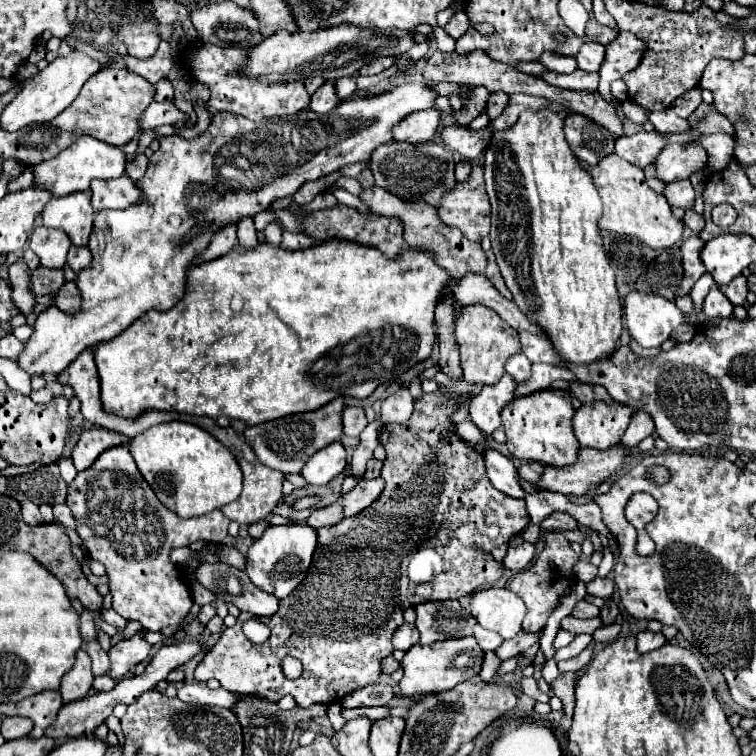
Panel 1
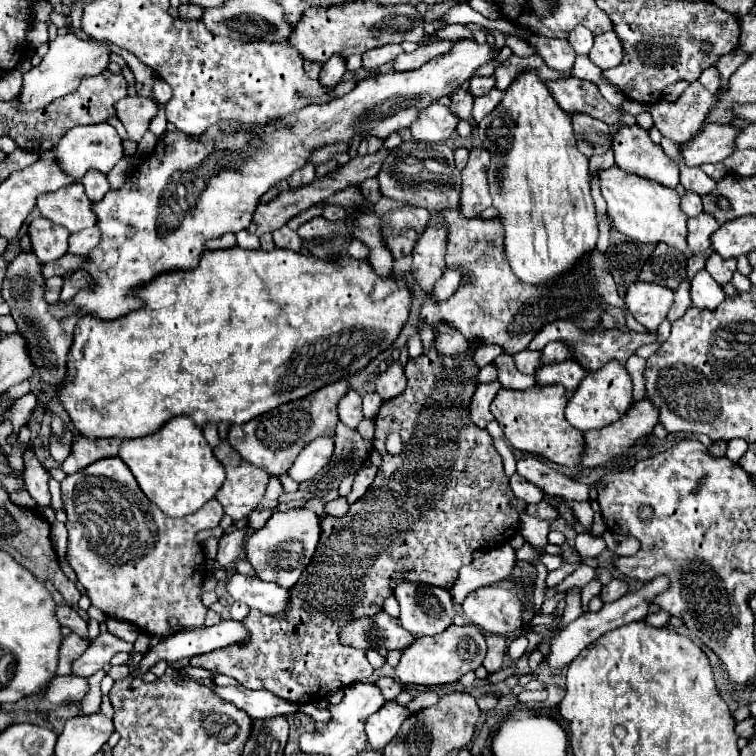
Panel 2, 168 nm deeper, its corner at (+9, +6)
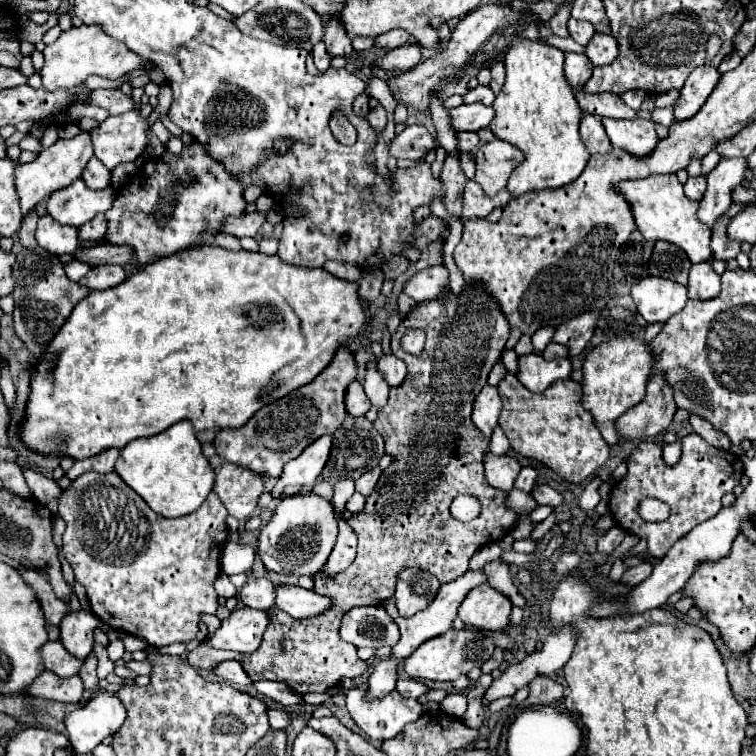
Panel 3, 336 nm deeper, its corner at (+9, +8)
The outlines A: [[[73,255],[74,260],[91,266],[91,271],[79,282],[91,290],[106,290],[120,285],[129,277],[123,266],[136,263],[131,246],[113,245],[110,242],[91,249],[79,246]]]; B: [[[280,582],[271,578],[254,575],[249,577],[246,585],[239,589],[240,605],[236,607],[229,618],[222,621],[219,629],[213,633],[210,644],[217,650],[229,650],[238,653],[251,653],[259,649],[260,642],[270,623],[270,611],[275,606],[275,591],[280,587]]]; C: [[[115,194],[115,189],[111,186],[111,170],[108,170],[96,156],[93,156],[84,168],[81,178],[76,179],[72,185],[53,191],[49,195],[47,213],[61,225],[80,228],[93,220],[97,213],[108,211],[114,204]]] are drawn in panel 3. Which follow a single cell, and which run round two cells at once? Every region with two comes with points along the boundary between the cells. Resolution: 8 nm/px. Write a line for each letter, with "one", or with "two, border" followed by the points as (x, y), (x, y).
A: two, border (123, 265), (105, 263), (94, 265), (91, 268)
B: two, border (240, 605), (259, 607), (269, 611)
C: two, border (81, 177), (83, 182), (90, 188), (101, 189), (105, 186), (110, 186)

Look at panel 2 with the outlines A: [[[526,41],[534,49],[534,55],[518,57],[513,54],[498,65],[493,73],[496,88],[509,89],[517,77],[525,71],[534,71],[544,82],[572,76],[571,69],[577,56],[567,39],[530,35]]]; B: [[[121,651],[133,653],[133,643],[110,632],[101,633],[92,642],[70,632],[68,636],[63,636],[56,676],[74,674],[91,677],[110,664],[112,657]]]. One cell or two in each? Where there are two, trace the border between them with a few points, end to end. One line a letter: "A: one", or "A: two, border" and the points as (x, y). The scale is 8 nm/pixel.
A: two, border (534, 54), (551, 68), (570, 71)
B: two, border (89, 642), (85, 651), (72, 663), (73, 673)

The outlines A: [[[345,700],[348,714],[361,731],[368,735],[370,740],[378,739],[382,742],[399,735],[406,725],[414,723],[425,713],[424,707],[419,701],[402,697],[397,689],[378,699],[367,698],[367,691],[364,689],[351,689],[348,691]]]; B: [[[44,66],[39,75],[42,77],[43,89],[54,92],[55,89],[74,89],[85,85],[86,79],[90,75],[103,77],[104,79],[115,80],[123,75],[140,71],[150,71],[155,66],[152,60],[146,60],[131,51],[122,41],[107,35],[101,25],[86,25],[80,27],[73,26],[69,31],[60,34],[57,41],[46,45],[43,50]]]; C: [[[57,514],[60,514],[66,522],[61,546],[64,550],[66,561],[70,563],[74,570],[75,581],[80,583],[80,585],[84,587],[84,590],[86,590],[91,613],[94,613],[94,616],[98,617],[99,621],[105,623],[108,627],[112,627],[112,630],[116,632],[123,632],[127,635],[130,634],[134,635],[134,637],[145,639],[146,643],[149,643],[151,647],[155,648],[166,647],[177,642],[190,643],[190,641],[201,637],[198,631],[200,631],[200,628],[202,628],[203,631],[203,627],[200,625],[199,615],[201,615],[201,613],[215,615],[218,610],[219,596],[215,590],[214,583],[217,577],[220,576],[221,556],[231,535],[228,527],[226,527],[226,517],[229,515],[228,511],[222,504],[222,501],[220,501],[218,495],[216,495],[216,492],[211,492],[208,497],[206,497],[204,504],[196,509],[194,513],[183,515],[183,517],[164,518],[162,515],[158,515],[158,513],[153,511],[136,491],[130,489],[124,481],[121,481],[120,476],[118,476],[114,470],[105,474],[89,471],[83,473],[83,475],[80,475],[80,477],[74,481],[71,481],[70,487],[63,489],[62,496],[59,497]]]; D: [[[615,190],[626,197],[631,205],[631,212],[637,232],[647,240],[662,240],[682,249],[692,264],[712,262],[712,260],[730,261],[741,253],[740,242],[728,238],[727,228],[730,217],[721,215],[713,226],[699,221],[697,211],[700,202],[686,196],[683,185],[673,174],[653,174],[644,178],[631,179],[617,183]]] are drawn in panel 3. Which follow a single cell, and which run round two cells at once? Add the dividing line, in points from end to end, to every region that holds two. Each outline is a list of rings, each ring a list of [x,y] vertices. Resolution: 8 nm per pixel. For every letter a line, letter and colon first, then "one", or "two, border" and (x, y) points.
A: one
B: one
C: one
D: two, border (711, 226), (709, 247), (713, 259)

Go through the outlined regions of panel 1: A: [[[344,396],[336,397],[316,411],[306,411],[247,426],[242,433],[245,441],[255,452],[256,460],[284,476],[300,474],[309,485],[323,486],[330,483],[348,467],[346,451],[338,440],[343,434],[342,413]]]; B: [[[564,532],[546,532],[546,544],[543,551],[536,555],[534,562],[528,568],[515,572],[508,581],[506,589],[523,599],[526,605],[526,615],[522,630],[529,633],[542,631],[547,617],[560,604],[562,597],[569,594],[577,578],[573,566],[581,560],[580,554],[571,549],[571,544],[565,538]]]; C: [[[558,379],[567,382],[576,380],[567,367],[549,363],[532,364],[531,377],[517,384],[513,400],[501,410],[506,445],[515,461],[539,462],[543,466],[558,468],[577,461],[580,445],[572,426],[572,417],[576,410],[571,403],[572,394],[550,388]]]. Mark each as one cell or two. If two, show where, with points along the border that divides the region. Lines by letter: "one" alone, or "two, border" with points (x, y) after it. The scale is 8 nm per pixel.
A: two, border (337, 440), (320, 448), (304, 464), (300, 473)
B: one
C: two, border (549, 388), (531, 392), (514, 398)

